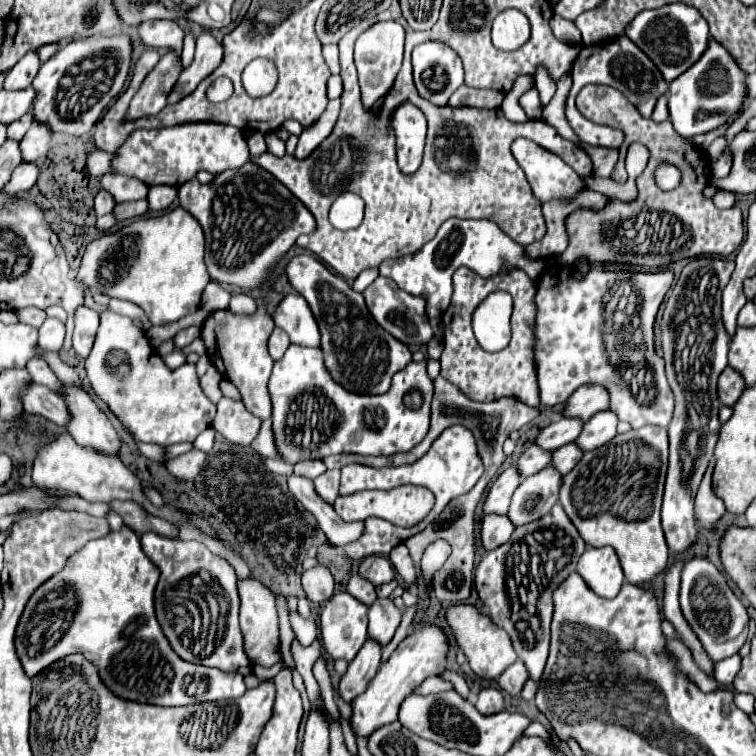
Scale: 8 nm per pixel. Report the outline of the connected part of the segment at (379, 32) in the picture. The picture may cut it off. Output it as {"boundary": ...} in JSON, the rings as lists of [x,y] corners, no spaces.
{"boundary":[[[378,22],[356,40],[356,68],[358,68],[358,80],[361,89],[361,97],[368,108],[374,106],[374,102],[386,94],[390,84],[394,82],[394,76],[400,70],[402,64],[402,52],[404,52],[404,28],[398,22]]]}

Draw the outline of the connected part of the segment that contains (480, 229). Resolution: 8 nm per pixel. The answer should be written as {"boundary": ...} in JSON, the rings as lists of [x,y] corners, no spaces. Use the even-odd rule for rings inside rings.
{"boundary":[[[446,220],[438,234],[426,242],[420,252],[412,256],[402,256],[386,260],[380,264],[380,274],[394,280],[398,288],[412,296],[422,296],[426,300],[428,318],[438,318],[450,304],[452,296],[452,274],[456,268],[466,266],[480,276],[494,276],[506,268],[520,268],[536,280],[544,272],[544,260],[522,260],[522,246],[510,240],[494,222],[490,220]]]}

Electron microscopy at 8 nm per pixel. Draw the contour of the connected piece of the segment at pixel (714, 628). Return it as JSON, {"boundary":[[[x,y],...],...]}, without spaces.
{"boundary":[[[694,558],[682,568],[682,584],[680,584],[680,608],[682,614],[692,628],[692,632],[702,642],[702,648],[710,656],[712,662],[728,658],[736,654],[748,638],[748,612],[742,602],[728,588],[726,578],[718,572],[714,564],[704,558]]]}

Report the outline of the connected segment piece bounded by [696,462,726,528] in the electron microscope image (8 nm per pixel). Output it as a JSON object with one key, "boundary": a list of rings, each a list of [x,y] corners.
{"boundary":[[[710,462],[696,494],[696,516],[698,516],[698,524],[704,528],[712,528],[726,512],[722,498],[718,498],[712,488],[712,470],[714,470],[714,462]]]}

